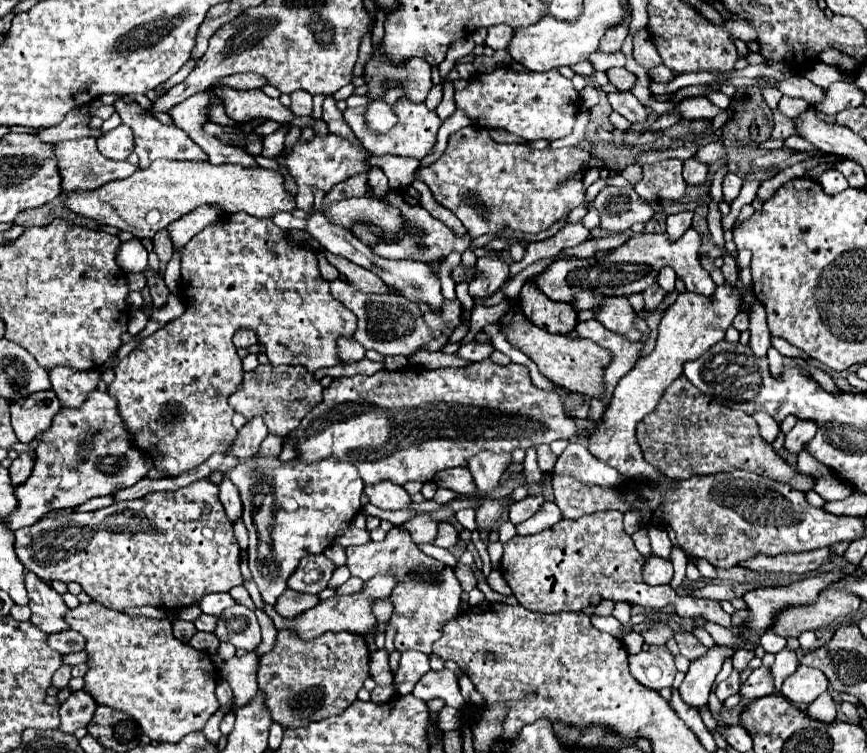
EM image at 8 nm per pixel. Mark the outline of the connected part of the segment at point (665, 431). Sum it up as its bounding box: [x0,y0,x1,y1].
[637,375,815,493]

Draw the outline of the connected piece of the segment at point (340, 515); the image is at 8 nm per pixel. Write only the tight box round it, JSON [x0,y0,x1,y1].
[227,455,365,605]

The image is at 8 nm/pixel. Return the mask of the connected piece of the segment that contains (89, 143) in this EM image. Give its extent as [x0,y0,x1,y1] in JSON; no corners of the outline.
[53,139,139,193]

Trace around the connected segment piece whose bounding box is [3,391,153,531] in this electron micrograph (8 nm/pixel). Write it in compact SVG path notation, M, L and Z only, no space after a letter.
M91 391L79 409L63 407L53 417L51 429L37 441L35 455L31 477L21 487L15 487L15 511L3 517L5 527L11 531L33 525L55 509L73 509L91 497L113 495L123 487L131 487L153 467L153 461L129 443L117 413L117 401L101 391Z

